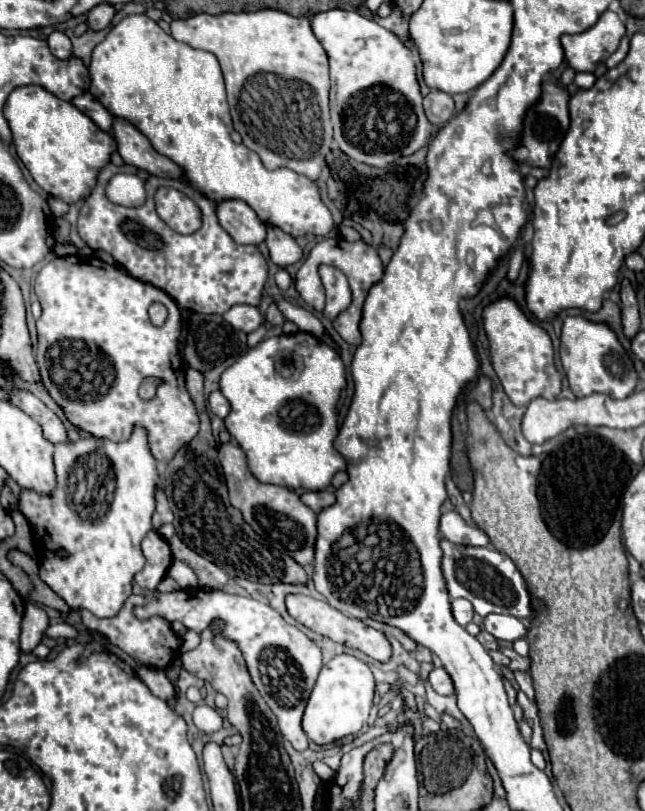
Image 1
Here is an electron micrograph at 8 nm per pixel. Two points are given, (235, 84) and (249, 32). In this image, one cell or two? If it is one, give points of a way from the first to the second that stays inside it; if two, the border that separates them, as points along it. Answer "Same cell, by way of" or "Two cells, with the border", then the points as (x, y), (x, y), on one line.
Same cell, by way of (239, 70)

